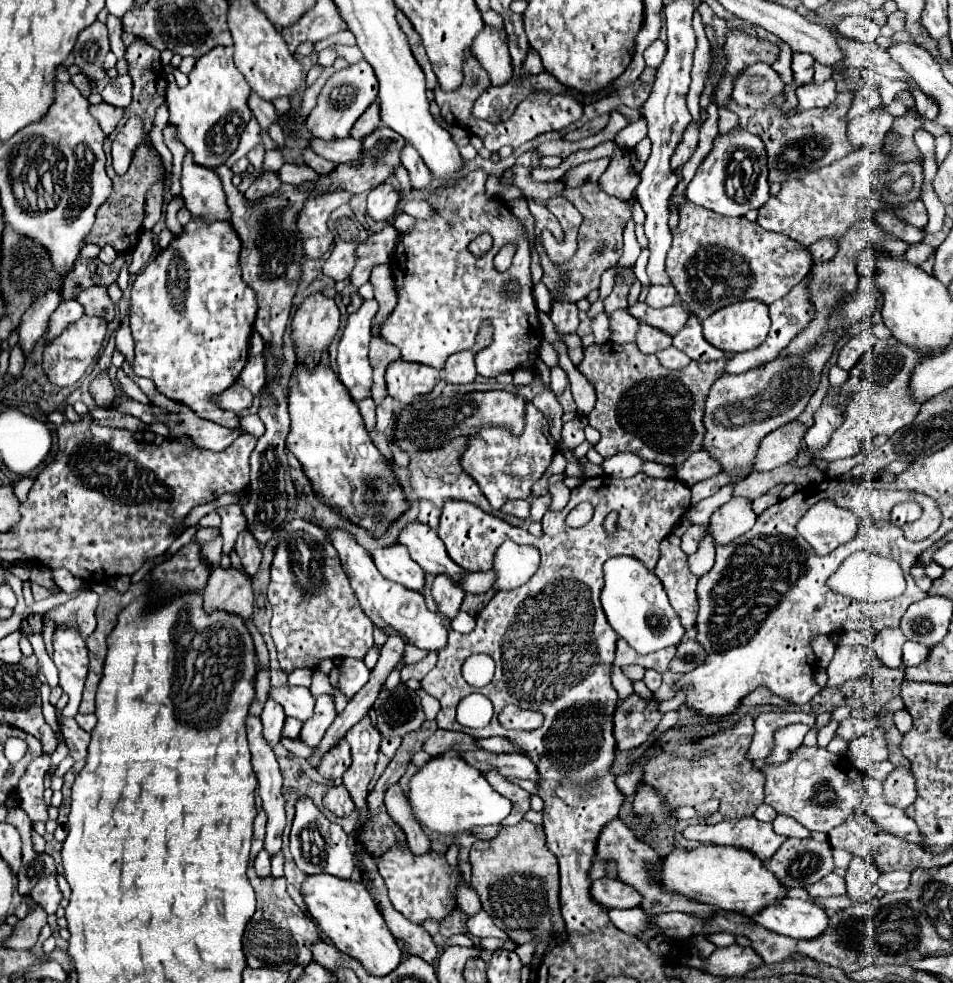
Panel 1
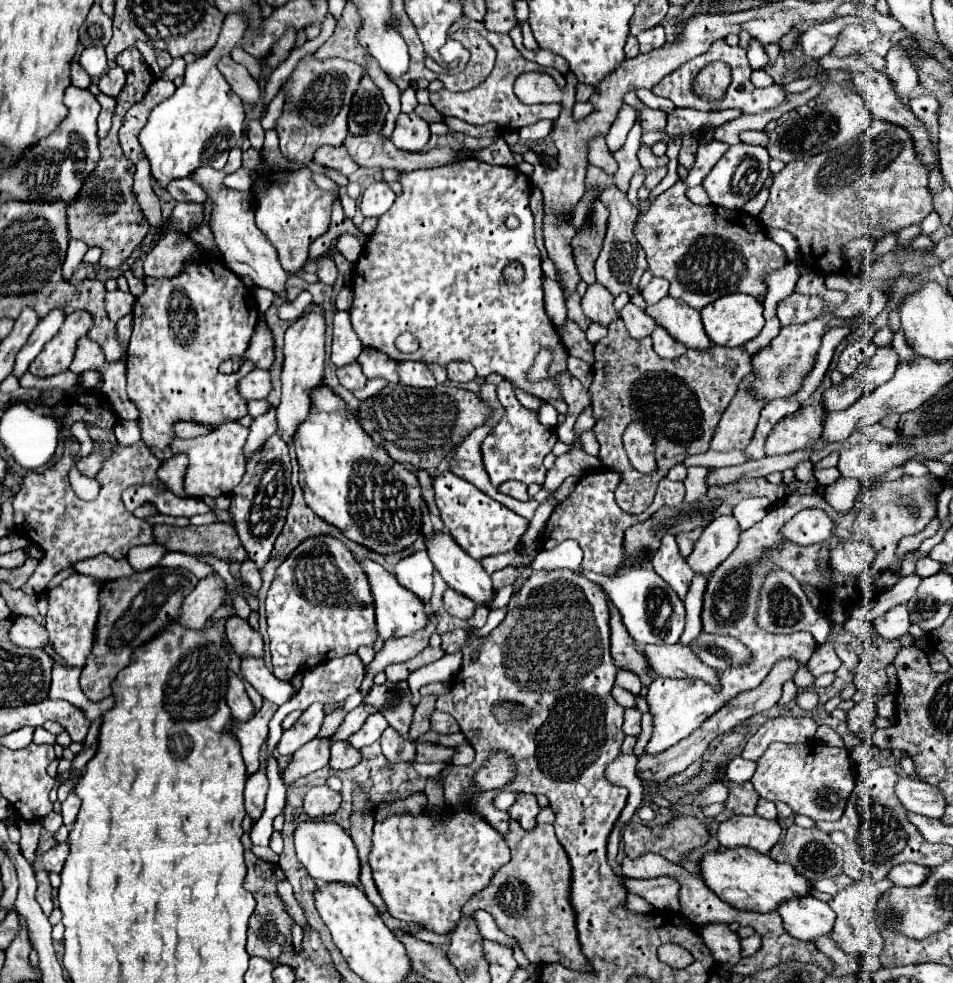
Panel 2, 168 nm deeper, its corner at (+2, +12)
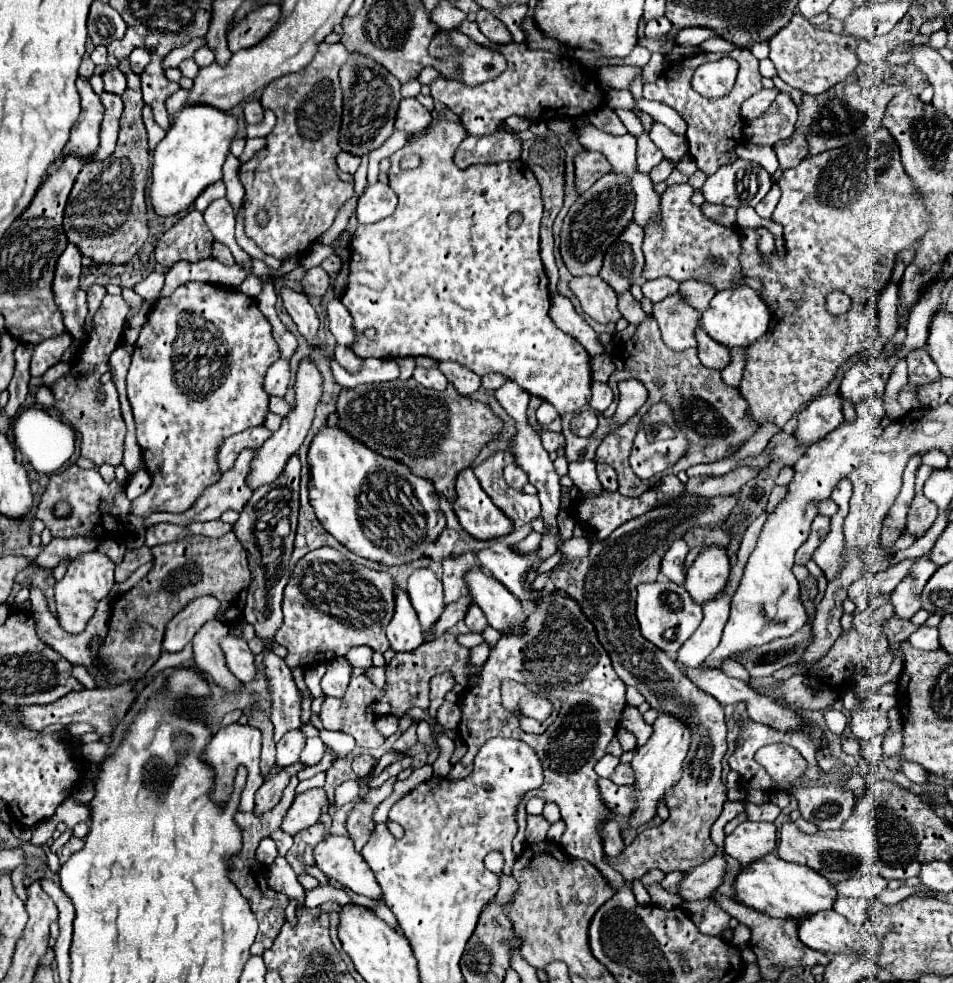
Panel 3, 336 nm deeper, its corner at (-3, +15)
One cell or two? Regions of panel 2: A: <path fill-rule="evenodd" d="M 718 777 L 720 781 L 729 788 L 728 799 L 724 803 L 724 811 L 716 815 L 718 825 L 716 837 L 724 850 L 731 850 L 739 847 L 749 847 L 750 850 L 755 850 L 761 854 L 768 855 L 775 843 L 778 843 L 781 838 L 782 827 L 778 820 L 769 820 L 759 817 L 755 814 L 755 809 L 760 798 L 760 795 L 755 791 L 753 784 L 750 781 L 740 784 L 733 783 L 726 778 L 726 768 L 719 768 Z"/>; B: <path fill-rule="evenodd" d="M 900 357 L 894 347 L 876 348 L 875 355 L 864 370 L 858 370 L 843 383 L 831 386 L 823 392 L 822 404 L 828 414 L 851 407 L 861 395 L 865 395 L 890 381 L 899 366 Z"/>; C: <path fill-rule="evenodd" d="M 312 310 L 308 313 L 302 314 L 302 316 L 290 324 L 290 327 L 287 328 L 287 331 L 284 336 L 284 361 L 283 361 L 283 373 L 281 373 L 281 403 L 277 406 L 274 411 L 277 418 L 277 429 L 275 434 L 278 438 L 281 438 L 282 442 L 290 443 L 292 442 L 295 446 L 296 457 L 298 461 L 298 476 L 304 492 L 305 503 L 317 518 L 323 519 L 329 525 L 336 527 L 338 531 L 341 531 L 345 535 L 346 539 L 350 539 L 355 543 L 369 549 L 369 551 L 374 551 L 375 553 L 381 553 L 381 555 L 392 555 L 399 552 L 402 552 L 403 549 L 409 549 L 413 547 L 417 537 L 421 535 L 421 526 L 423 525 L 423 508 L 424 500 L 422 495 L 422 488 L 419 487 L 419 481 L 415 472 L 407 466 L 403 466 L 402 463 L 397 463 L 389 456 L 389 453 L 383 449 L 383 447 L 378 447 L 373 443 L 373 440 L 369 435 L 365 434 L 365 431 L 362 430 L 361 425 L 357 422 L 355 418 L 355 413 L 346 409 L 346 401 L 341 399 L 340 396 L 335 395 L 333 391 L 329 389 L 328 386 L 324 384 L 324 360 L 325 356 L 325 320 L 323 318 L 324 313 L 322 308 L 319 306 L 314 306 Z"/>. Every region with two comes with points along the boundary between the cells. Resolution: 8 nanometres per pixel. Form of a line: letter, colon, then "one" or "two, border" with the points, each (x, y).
A: two, border (754, 814), (738, 814), (720, 822)
B: one
C: two, border (323, 384), (321, 383), (311, 393), (311, 405), (308, 415), (296, 429), (292, 442)

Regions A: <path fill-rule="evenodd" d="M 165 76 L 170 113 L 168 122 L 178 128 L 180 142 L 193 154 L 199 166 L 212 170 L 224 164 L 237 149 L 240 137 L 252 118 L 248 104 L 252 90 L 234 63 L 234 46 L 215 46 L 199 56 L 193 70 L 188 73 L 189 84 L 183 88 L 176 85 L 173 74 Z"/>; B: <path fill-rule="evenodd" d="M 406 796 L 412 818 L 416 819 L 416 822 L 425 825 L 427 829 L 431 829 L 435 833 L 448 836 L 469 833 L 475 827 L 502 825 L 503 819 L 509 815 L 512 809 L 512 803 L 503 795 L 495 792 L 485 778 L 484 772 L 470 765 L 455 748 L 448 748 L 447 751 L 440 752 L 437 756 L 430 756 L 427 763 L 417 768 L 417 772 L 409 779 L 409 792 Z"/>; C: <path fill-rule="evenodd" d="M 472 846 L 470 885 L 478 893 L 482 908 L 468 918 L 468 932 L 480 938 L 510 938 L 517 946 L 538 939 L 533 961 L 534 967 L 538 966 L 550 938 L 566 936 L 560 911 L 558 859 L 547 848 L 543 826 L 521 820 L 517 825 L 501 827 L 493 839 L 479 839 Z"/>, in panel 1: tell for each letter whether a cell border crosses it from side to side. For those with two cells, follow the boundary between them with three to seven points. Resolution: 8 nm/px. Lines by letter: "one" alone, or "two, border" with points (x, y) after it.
A: one
B: one
C: two, border (481, 908), (494, 922), (508, 937)

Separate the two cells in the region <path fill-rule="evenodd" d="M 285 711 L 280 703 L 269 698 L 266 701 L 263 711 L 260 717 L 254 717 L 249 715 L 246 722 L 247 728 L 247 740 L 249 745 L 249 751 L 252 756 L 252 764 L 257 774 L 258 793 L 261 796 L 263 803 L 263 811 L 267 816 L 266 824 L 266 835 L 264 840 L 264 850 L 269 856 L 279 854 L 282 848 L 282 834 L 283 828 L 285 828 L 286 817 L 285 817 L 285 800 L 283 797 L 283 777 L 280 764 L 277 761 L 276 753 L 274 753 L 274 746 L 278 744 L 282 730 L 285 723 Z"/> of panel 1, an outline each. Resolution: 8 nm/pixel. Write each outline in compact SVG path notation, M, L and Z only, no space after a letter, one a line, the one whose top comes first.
M269 698L261 712L261 722L263 724L263 736L272 746L278 744L285 723L285 711L280 703Z
M249 715L246 722L247 728L247 740L249 745L249 751L252 756L252 764L257 774L258 793L261 796L263 803L263 811L267 816L266 824L266 835L264 840L264 850L269 856L279 854L282 848L282 834L283 828L285 828L286 817L285 817L285 800L283 797L283 777L280 764L277 761L276 753L274 753L274 746L272 746L265 736L263 736L263 724L260 717L254 717Z

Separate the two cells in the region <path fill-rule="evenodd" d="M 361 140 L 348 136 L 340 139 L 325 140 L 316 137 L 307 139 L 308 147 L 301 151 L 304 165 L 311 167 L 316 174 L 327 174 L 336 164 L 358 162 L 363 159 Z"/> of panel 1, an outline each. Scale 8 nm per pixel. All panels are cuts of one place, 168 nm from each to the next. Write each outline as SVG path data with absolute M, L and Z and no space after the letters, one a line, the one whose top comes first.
M348 136L340 139L325 140L316 137L307 139L307 145L332 163L352 163L363 159L361 140Z
M309 146L301 151L301 158L304 165L311 167L311 170L315 171L317 175L327 174L328 171L332 171L332 168L336 166L336 163L332 163L332 161L327 161L324 157L320 157L320 155L315 153Z

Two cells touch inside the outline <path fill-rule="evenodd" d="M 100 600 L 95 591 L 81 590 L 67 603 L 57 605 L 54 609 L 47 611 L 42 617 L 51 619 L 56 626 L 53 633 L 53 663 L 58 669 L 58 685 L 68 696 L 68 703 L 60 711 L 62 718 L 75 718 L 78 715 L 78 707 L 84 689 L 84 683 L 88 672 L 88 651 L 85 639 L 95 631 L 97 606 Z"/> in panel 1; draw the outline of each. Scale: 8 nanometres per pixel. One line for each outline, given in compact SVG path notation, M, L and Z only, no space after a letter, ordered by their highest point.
M81 590L67 603L57 605L54 609L47 611L42 617L51 619L56 627L71 626L76 628L83 640L87 639L96 628L97 606L100 600L95 591Z
M71 626L56 627L52 638L52 660L58 669L58 685L68 696L68 703L60 711L60 717L75 718L87 678L87 646L76 628Z

